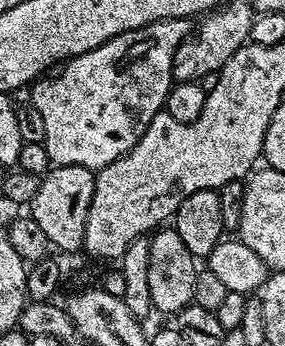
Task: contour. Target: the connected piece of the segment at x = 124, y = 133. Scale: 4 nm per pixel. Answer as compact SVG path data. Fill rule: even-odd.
M187 18L158 20L132 32L123 32L87 53L67 60L58 69L59 76L53 77L52 80L35 80L29 88L29 100L45 122L43 144L45 149L47 148L50 163L72 164L98 170L113 162L118 156L126 154L139 141L152 118L166 105L167 94L173 85L173 54L177 54L177 46L181 46L181 42L186 40L192 31L192 21Z

